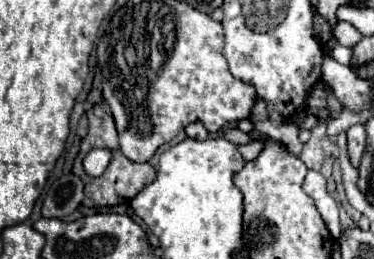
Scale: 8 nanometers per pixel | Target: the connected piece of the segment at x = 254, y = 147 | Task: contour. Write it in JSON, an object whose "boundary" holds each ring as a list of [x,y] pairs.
{"boundary":[[[253,139],[253,141],[245,143],[245,145],[237,145],[237,149],[239,149],[241,155],[245,157],[245,161],[251,161],[251,159],[255,159],[255,157],[259,155],[259,151],[263,149],[263,141]]]}

